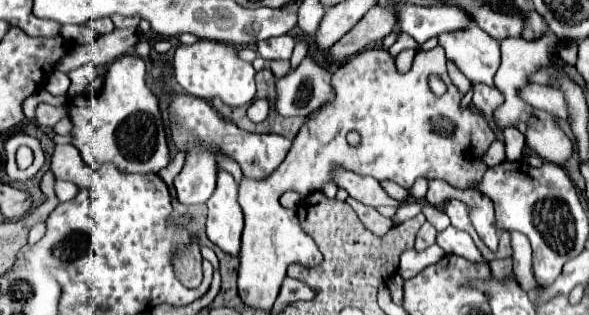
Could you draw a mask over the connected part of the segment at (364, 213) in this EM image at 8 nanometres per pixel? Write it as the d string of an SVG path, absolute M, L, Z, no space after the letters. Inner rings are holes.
M348 198L346 202L354 208L354 212L356 212L356 214L358 214L358 218L360 218L360 222L362 222L370 232L374 232L374 234L382 236L382 234L386 234L386 232L394 226L394 224L392 224L392 220L384 218L376 208L364 206L364 204L360 204L360 202L358 202L358 200L354 200L354 198Z

